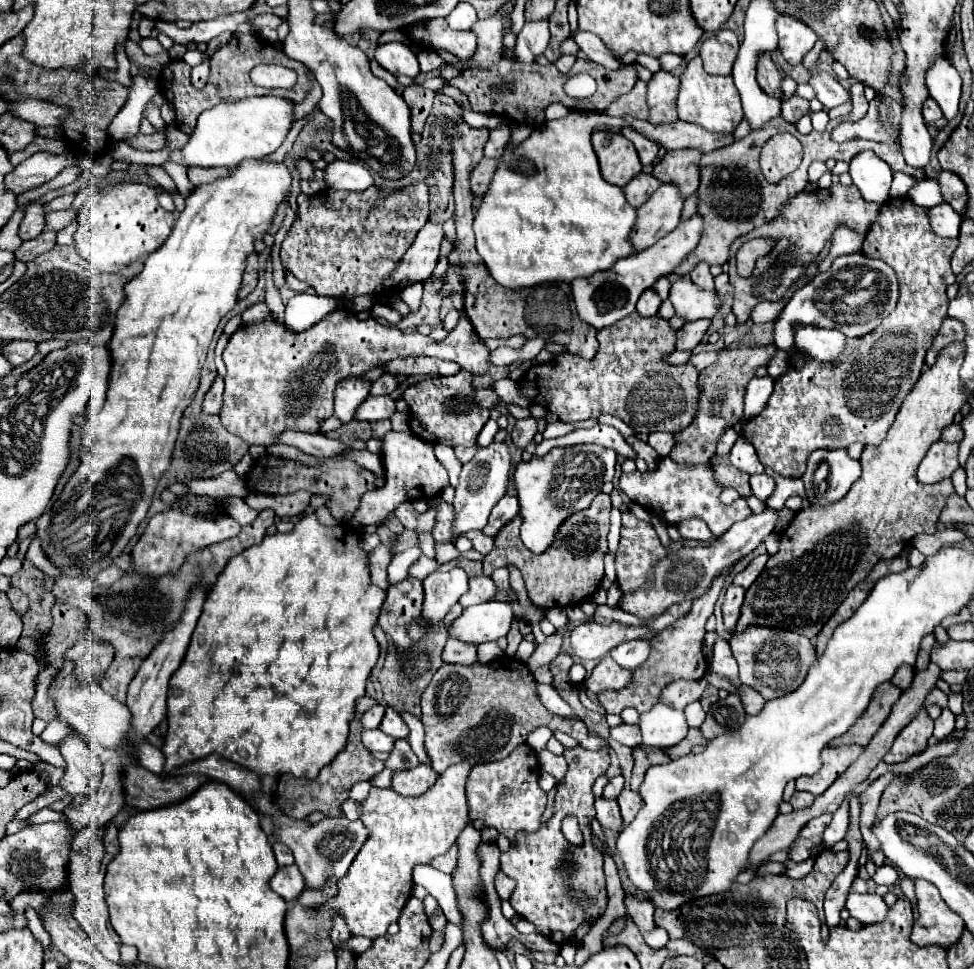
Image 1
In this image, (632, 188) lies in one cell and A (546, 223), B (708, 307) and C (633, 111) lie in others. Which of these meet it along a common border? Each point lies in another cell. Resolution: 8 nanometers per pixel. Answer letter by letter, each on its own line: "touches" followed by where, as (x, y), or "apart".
A: touches (626, 201)
B: apart
C: apart

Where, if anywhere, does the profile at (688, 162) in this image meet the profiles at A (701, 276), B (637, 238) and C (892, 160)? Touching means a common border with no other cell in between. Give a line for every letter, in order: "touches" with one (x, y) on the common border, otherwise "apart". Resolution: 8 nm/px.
A: apart
B: touches (676, 188)
C: touches (698, 172)

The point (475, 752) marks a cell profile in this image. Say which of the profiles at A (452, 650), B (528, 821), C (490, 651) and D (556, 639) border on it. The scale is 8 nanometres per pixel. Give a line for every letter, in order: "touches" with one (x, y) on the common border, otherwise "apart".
A: touches (460, 664)
B: touches (501, 758)
C: touches (491, 660)
D: touches (528, 668)

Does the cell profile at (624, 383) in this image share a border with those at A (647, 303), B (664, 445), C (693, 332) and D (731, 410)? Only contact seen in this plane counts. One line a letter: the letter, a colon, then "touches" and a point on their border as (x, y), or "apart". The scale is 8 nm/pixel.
A: touches (644, 316)
B: touches (661, 431)
C: touches (675, 340)
D: touches (696, 407)

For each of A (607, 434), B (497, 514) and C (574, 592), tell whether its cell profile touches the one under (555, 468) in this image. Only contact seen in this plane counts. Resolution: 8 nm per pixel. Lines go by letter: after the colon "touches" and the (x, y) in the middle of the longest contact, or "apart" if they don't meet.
A: touches (579, 444)
B: touches (518, 505)
C: touches (556, 533)

